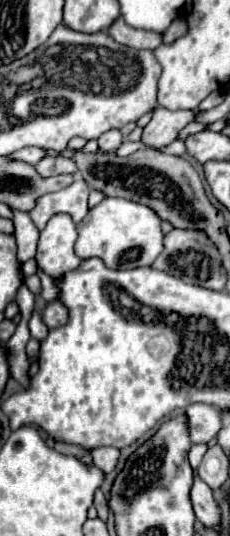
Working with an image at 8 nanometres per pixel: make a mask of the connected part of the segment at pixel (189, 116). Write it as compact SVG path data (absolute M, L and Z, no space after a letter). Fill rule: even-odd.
M157 106L153 110L151 122L143 128L141 142L153 148L167 146L177 138L181 128L185 128L189 122L195 120L195 116L197 116L197 110L175 110L173 112L163 106Z

